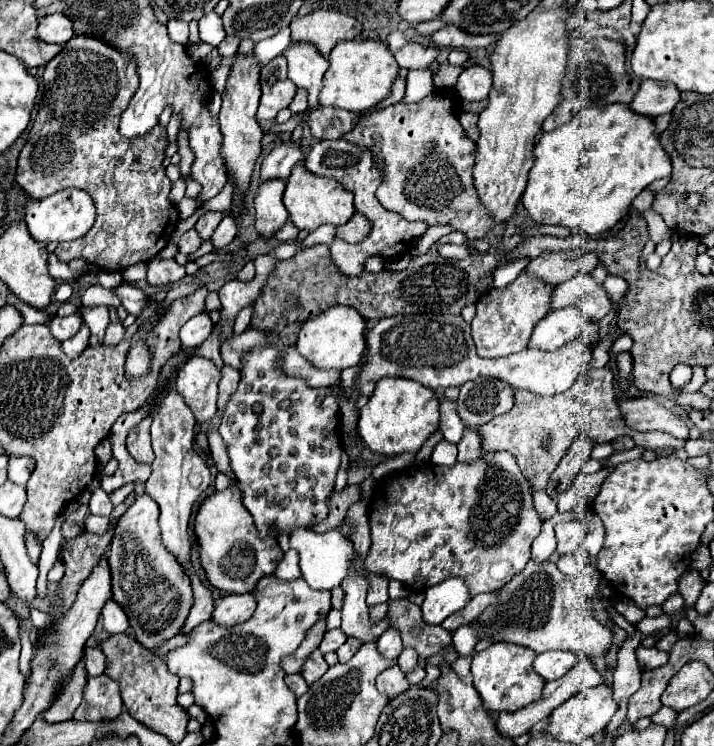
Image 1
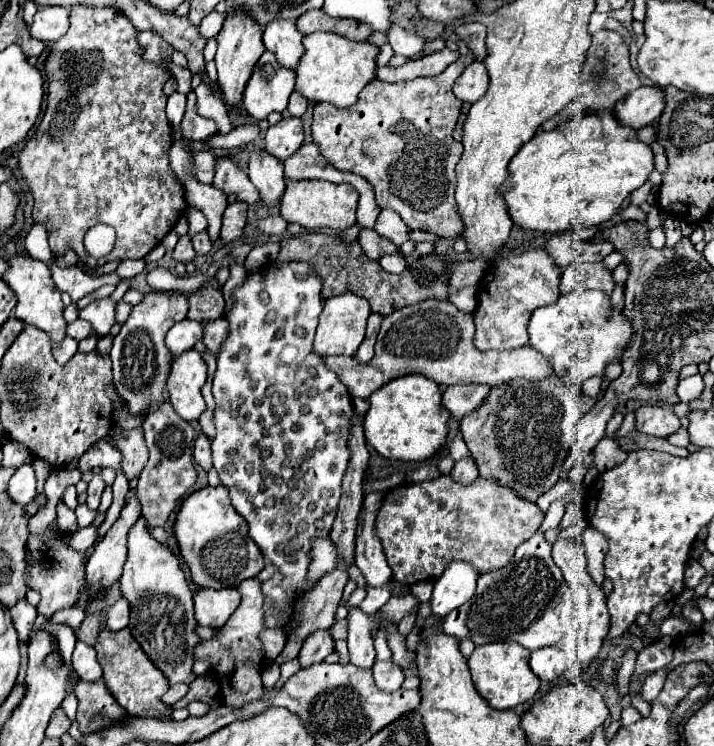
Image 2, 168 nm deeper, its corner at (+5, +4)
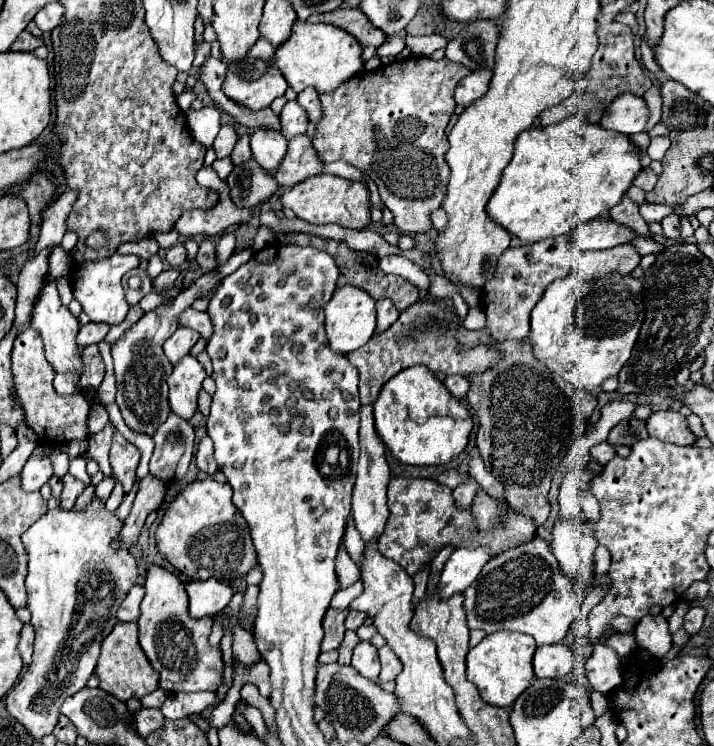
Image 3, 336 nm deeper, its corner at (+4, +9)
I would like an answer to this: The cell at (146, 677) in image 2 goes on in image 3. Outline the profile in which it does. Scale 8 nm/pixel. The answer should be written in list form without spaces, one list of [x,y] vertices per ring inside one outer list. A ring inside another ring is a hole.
[[[116,623],[112,633],[102,641],[96,675],[100,679],[100,689],[114,695],[120,701],[128,701],[130,697],[140,699],[160,687],[158,673],[152,671],[140,643],[138,643],[138,625],[136,623]]]

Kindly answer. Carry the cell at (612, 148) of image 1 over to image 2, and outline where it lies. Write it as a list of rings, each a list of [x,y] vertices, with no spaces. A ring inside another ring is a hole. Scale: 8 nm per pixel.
[[[641,86],[615,104],[615,116],[609,110],[591,112],[569,118],[549,132],[537,132],[509,162],[511,176],[505,182],[503,198],[513,222],[525,230],[551,234],[571,230],[569,226],[609,222],[623,200],[653,172],[653,150],[637,138],[635,128],[657,122],[663,108],[663,88]]]

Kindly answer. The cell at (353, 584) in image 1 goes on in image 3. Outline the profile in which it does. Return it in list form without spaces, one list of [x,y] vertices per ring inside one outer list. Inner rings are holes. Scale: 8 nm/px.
[[[360,641],[354,649],[352,655],[352,667],[366,679],[378,683],[378,673],[380,673],[380,661],[376,647],[372,647],[368,641]]]

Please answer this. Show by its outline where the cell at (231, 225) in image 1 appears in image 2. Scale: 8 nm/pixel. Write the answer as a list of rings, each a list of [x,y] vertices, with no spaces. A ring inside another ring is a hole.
[[[233,202],[227,206],[223,214],[223,228],[221,228],[221,242],[231,242],[241,236],[243,226],[247,222],[247,204],[245,202]]]

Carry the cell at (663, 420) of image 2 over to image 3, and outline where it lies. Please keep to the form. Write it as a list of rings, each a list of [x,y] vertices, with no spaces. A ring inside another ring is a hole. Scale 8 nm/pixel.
[[[656,411],[648,419],[648,433],[660,441],[692,447],[696,443],[694,433],[688,429],[686,417],[676,411]]]

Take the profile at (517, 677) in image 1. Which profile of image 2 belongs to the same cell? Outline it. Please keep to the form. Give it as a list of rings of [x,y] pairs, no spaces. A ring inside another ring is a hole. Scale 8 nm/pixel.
[[[493,642],[493,644],[477,646],[471,660],[473,662],[469,664],[469,668],[471,668],[473,684],[477,692],[489,702],[491,708],[497,710],[517,708],[519,704],[529,702],[541,688],[541,680],[529,668],[529,650],[525,650],[517,642]],[[487,660],[491,660],[491,664],[487,664]]]

